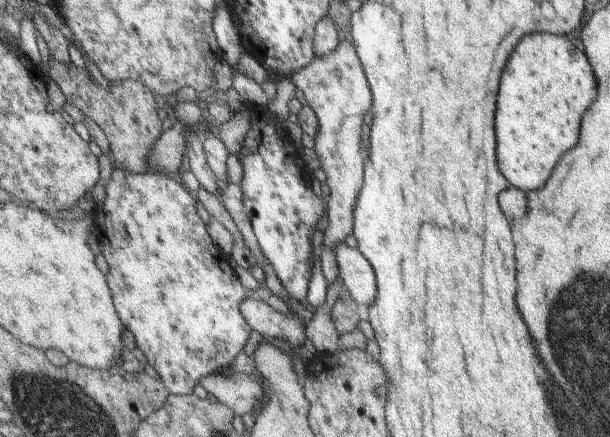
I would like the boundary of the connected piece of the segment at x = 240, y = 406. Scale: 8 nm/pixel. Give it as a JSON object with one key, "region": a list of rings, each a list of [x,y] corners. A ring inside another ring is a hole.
{"region":[[[214,374],[200,381],[199,385],[239,416],[249,414],[256,401],[263,401],[264,397],[262,383],[249,374],[235,374],[228,378]]]}

